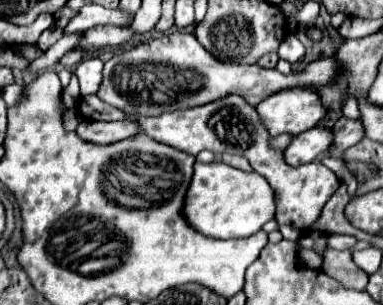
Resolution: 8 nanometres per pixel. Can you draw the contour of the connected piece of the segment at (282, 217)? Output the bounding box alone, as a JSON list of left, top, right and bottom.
[133,95,339,231]

